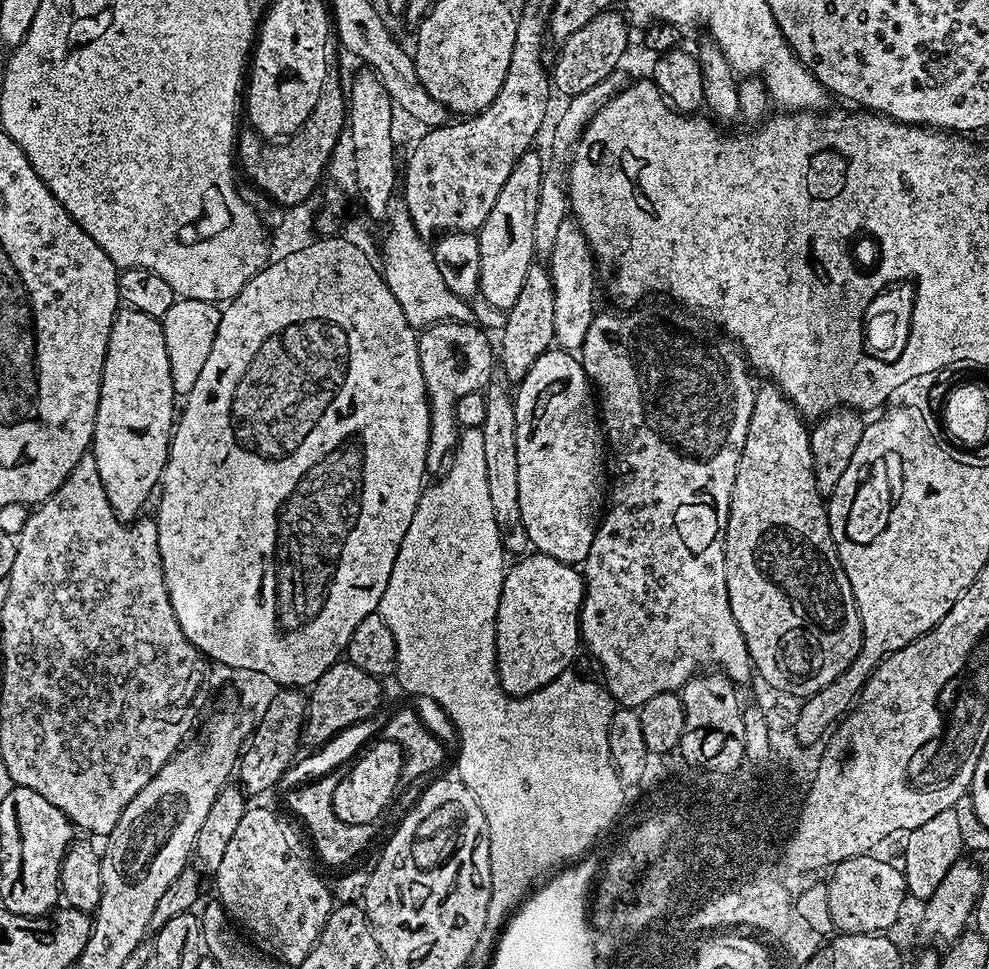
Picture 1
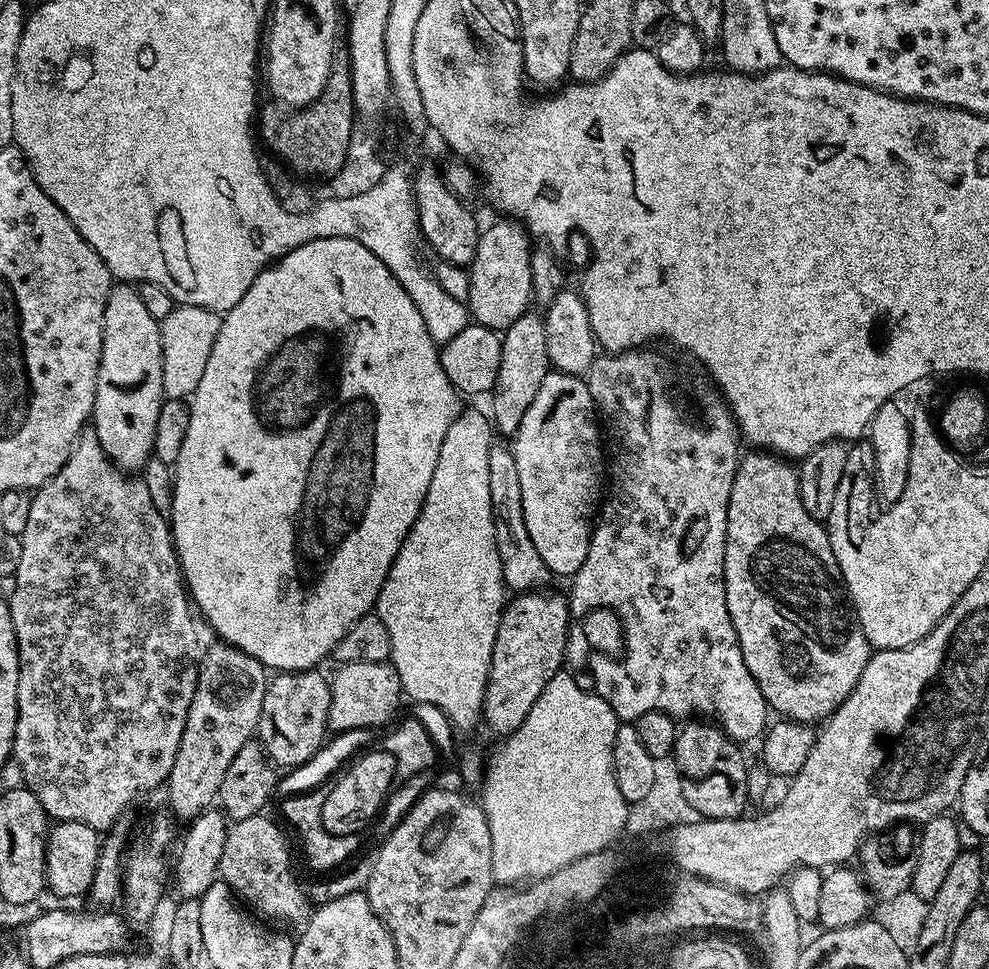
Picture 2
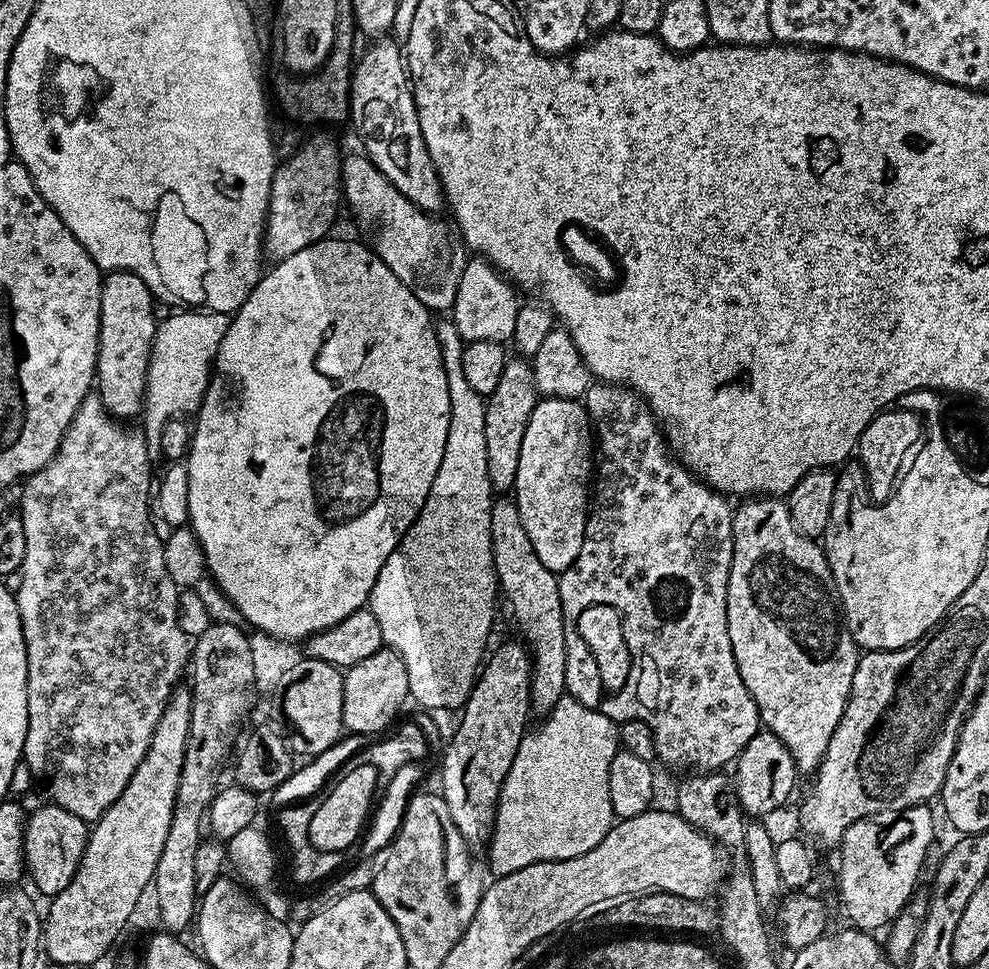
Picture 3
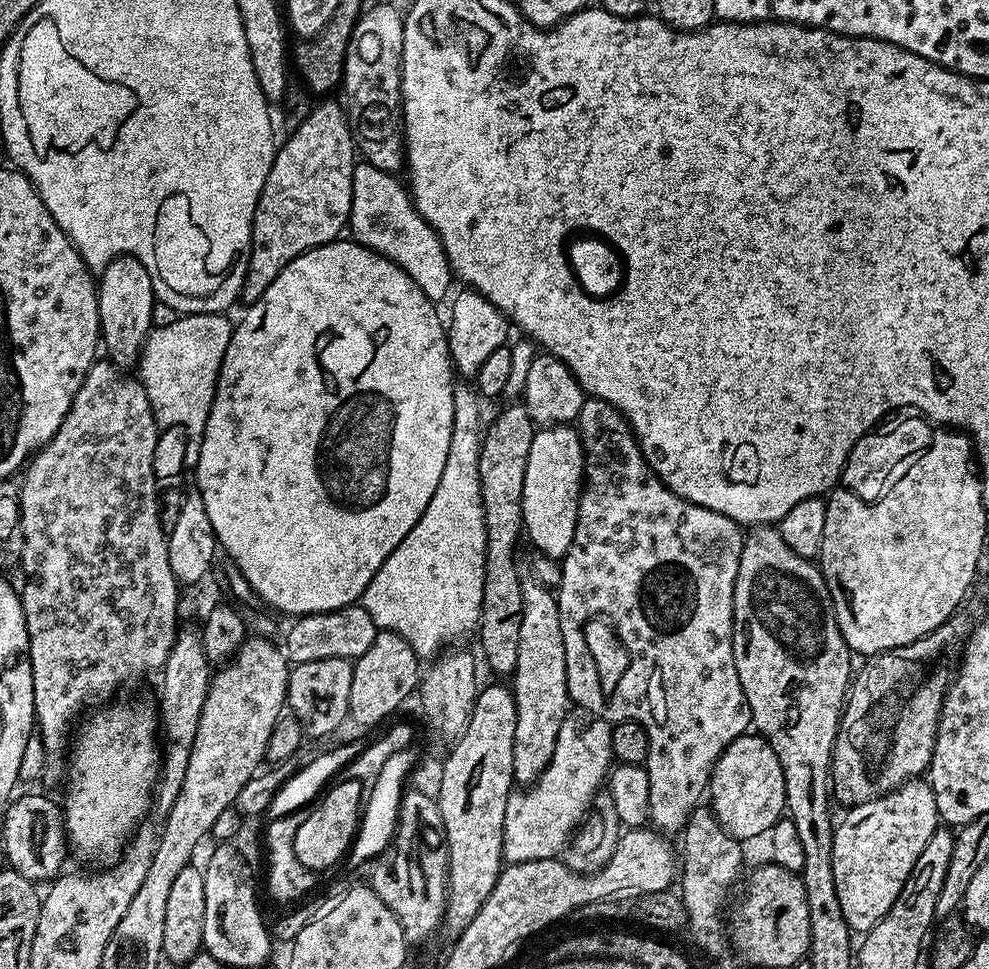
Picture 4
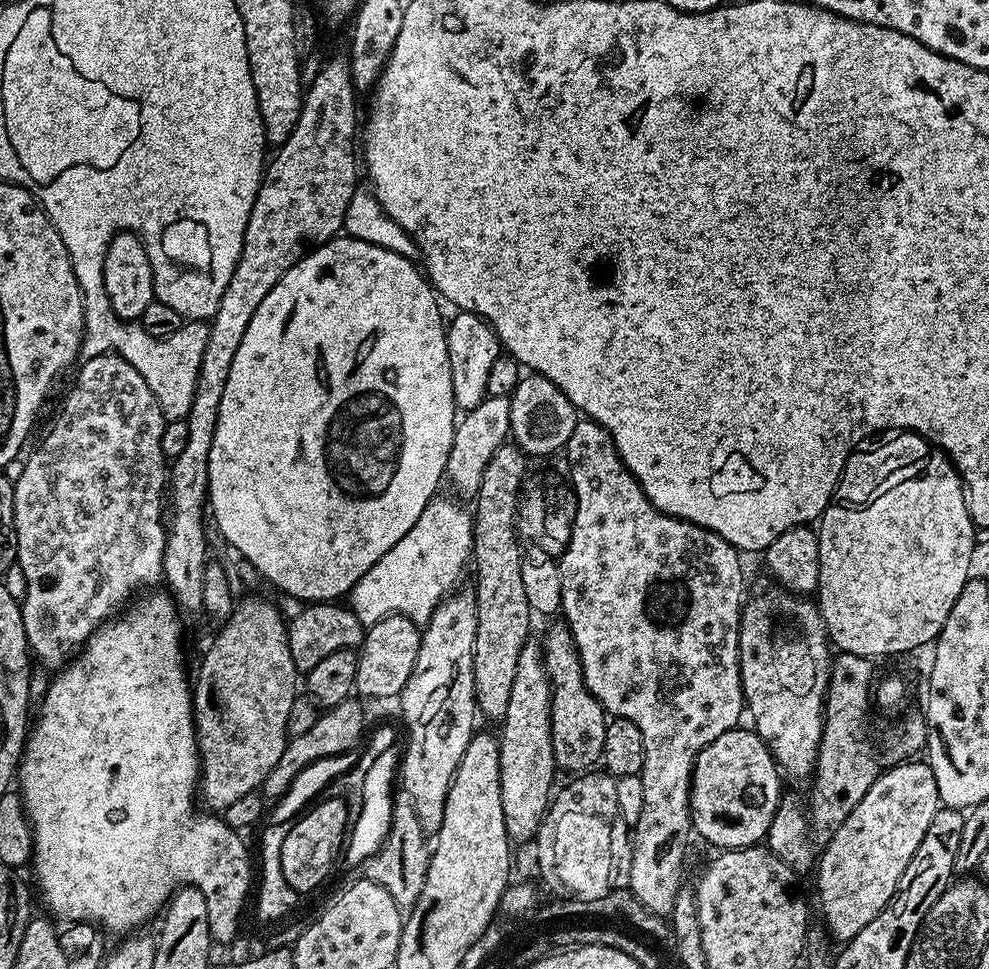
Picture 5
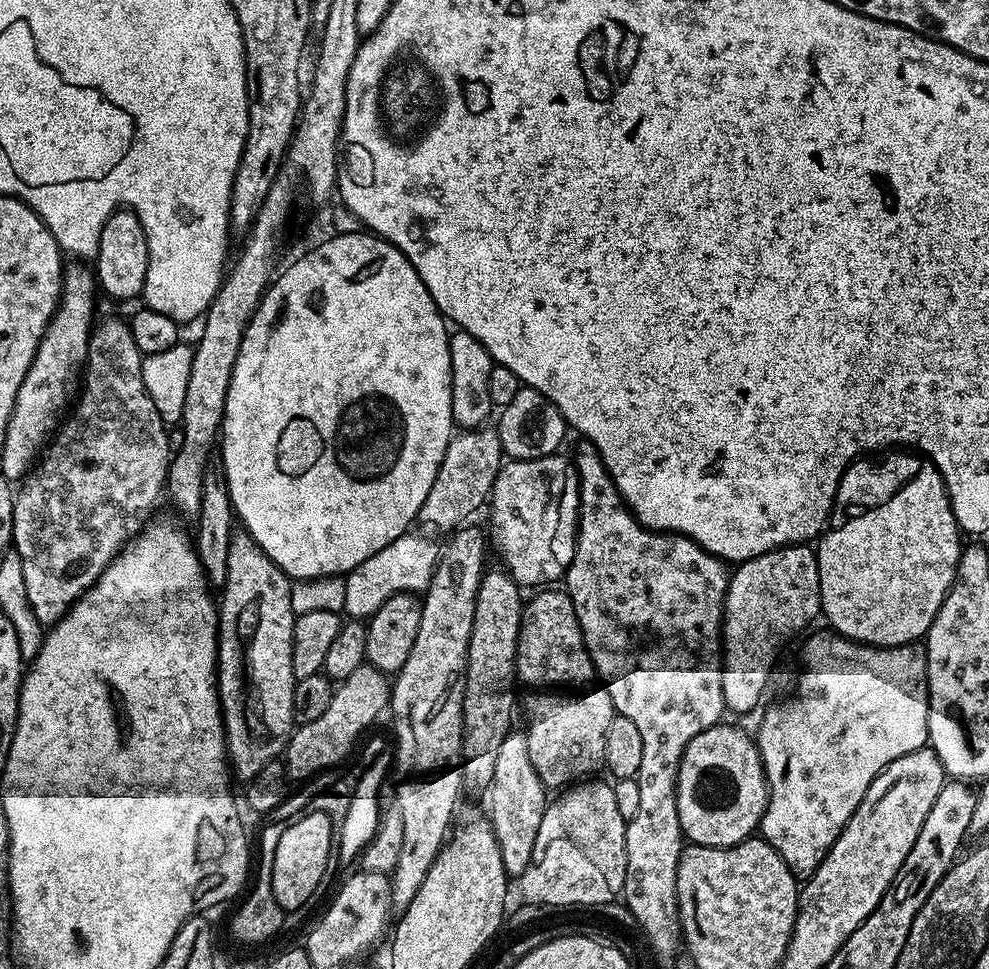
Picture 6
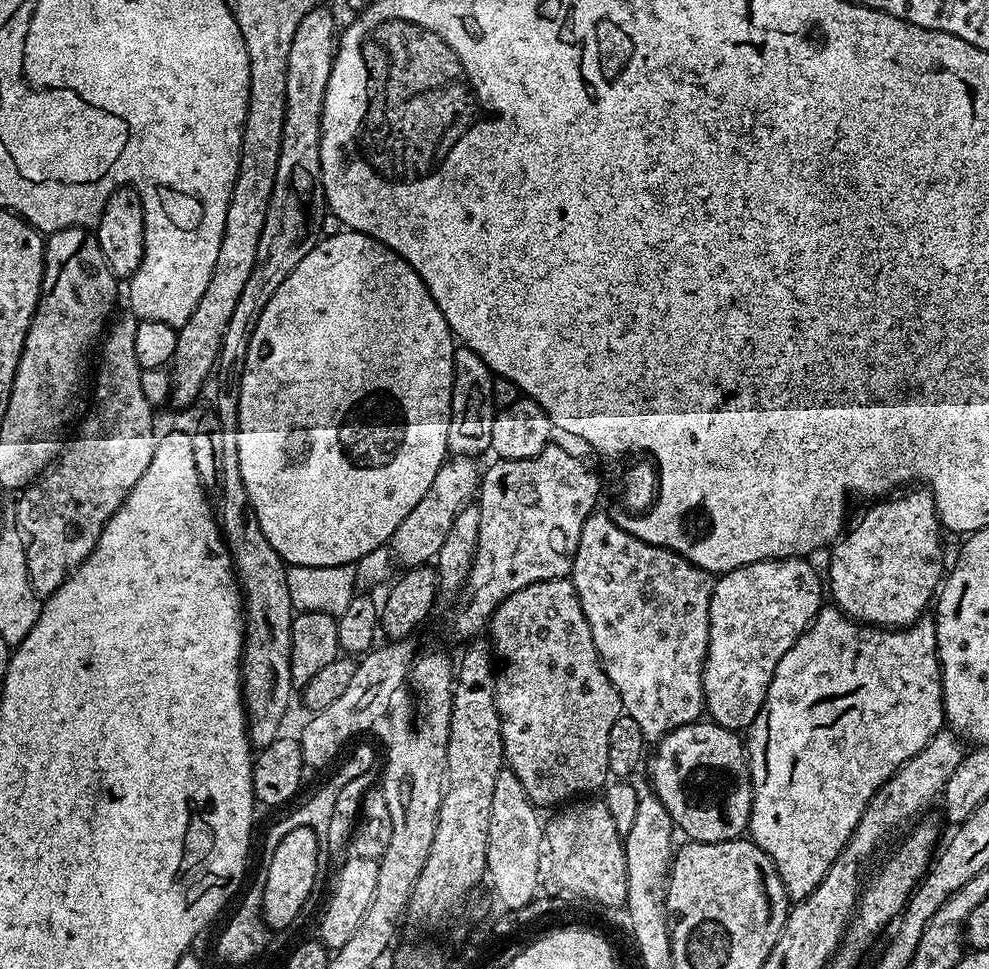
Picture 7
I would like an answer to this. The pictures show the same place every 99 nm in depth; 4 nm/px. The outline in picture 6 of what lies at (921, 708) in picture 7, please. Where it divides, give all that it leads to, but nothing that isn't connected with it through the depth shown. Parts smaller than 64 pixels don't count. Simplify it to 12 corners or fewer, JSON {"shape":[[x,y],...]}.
{"shape":[[831,630],[754,739],[759,835],[810,877],[928,744],[928,658]]}

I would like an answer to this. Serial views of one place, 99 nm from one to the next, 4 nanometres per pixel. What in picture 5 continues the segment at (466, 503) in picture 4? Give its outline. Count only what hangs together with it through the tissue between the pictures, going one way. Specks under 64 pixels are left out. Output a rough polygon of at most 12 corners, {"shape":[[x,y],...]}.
{"shape":[[430,501],[358,578],[350,607],[367,626],[423,626],[461,583],[473,513]]}

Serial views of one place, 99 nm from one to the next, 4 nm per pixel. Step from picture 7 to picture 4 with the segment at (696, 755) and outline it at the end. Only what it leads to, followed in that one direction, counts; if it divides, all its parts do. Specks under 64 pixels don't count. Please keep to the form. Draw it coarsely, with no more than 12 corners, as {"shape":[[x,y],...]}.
{"shape":[[759,734],[716,759],[707,799],[735,840],[785,811],[778,754]]}

